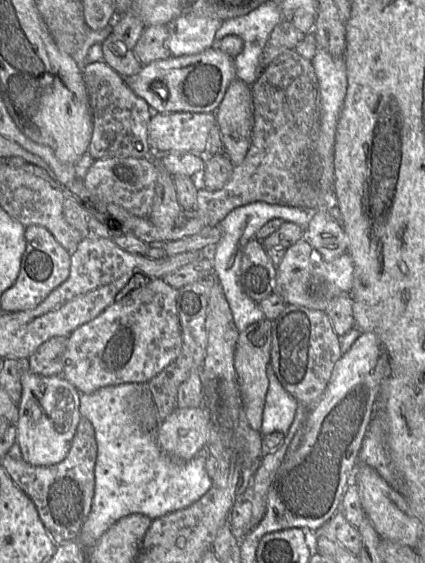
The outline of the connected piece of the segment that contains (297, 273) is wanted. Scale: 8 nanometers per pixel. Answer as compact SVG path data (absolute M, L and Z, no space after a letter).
M303 237L286 249L281 262L276 266L273 293L281 297L285 304L325 311L334 297L343 292L351 292L353 272L353 261L348 253L332 261L322 260L307 239Z

